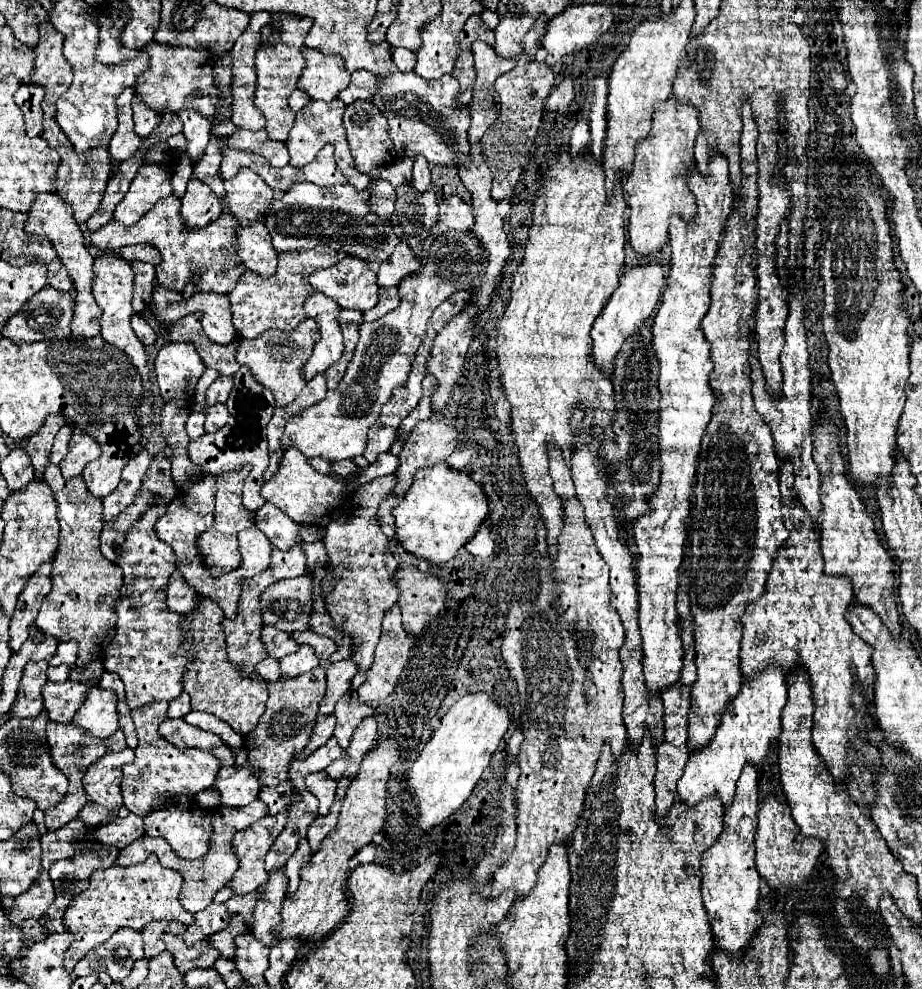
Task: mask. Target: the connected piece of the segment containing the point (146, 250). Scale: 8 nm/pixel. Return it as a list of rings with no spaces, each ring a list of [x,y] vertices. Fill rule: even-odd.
[[[135,244],[135,246],[127,246],[121,250],[121,256],[127,258],[129,262],[139,260],[139,262],[149,262],[153,266],[157,266],[161,262],[161,254],[155,246],[151,244]]]

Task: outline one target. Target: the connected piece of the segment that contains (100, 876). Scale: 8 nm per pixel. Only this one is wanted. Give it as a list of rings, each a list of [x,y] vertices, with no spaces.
[[[155,854],[133,866],[111,866],[95,872],[89,880],[89,888],[71,900],[63,916],[63,924],[67,924],[67,930],[75,934],[75,944],[65,952],[65,968],[71,972],[91,948],[109,940],[117,928],[129,926],[133,930],[141,930],[151,920],[179,920],[189,926],[195,918],[181,906],[181,886],[183,876],[179,876],[177,870],[163,868]]]

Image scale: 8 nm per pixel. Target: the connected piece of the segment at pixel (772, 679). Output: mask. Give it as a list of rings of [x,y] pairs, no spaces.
[[[779,666],[765,668],[755,680],[741,684],[739,696],[729,704],[723,720],[719,724],[717,734],[711,738],[711,744],[703,748],[703,752],[695,752],[689,756],[683,778],[677,784],[677,796],[683,804],[697,806],[705,798],[719,798],[723,808],[733,804],[737,780],[745,768],[751,764],[761,768],[767,760],[773,744],[781,734],[781,710],[787,704],[787,682]]]

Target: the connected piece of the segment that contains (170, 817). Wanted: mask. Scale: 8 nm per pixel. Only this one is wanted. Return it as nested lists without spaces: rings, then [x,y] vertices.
[[[185,802],[179,806],[149,812],[145,816],[145,834],[165,838],[169,842],[169,846],[177,852],[179,858],[185,858],[185,860],[203,858],[209,852],[209,842],[211,842],[211,834],[213,834],[211,812],[207,812],[205,808],[199,808],[199,804],[195,804],[195,802]]]

